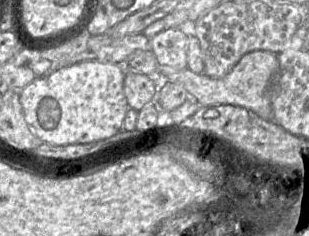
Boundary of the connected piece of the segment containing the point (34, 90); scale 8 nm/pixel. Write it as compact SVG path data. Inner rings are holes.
M83 61L35 78L20 91L23 115L35 135L54 145L91 143L121 130L130 108L124 94L123 64Z

